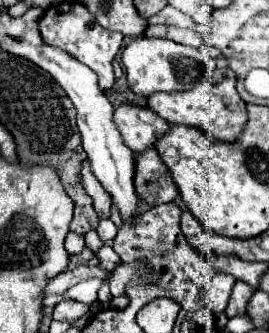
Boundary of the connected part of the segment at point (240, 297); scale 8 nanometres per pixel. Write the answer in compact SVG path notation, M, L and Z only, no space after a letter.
M235 282L225 314L227 314L227 316L245 314L245 308L247 308L247 302L249 302L251 294L253 294L253 288L249 288L249 284L245 284L245 282Z

